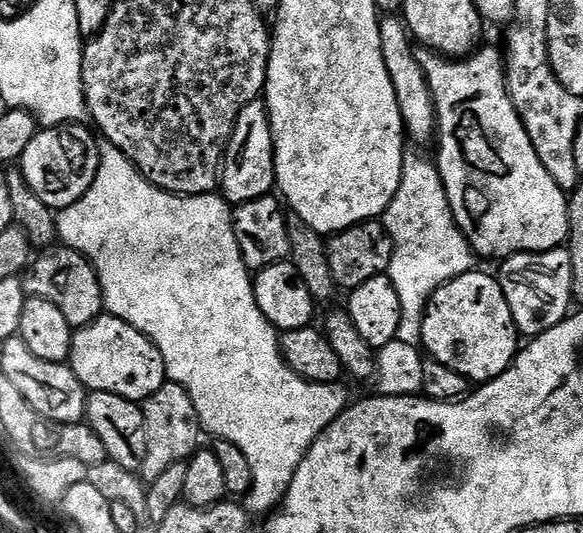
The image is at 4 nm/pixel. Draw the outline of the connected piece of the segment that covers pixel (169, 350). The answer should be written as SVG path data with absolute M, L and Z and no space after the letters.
M102 139L98 143L98 170L92 187L88 187L88 191L84 191L84 195L76 203L61 210L57 214L57 218L58 241L65 248L76 250L93 263L104 291L105 312L109 316L119 317L124 323L134 325L136 331L143 333L158 348L164 359L167 378L173 384L184 387L184 391L188 391L203 430L209 436L211 433L211 438L236 443L236 447L240 447L240 451L244 451L244 456L248 458L248 464L252 467L250 490L244 494L246 512L251 515L257 515L257 513L266 515L277 510L281 506L282 500L286 498L286 492L300 463L306 457L307 451L314 446L314 440L347 409L348 400L346 401L345 384L321 385L304 379L300 375L296 375L296 371L292 371L292 367L288 367L288 363L283 359L279 330L274 328L272 322L264 315L264 311L260 311L260 307L256 303L254 277L240 255L240 243L236 243L234 214L230 202L217 192L205 193L199 197L184 197L176 193L166 193L155 187L152 182L145 181L142 172L111 141Z

